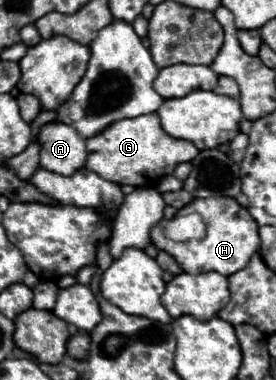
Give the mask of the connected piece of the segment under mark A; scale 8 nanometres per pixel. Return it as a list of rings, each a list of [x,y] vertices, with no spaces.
[[[50,122],[40,128],[36,140],[40,144],[40,166],[44,170],[70,176],[84,168],[88,156],[86,144],[72,126]]]

